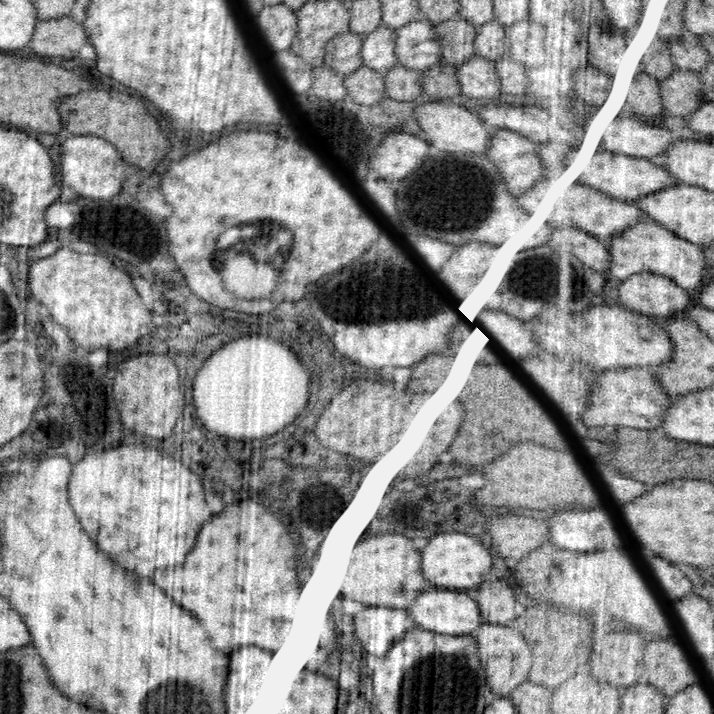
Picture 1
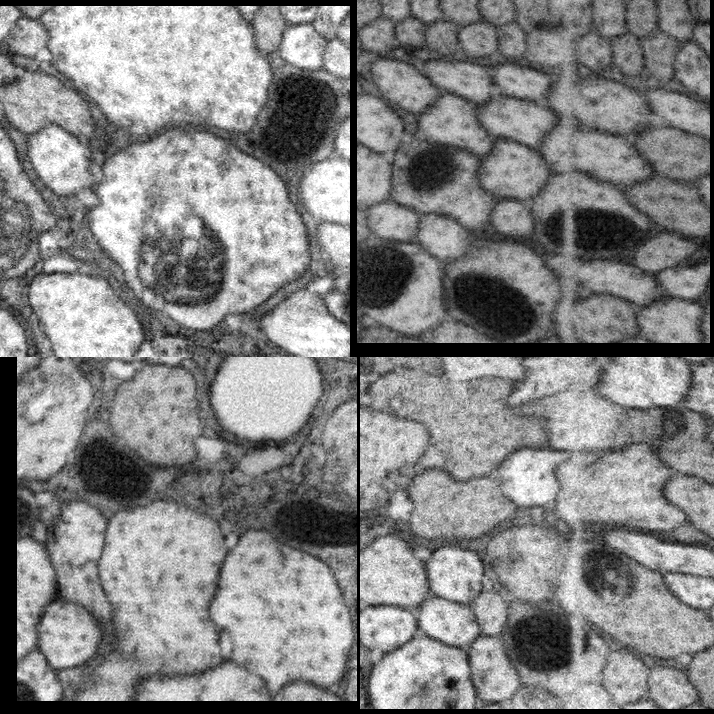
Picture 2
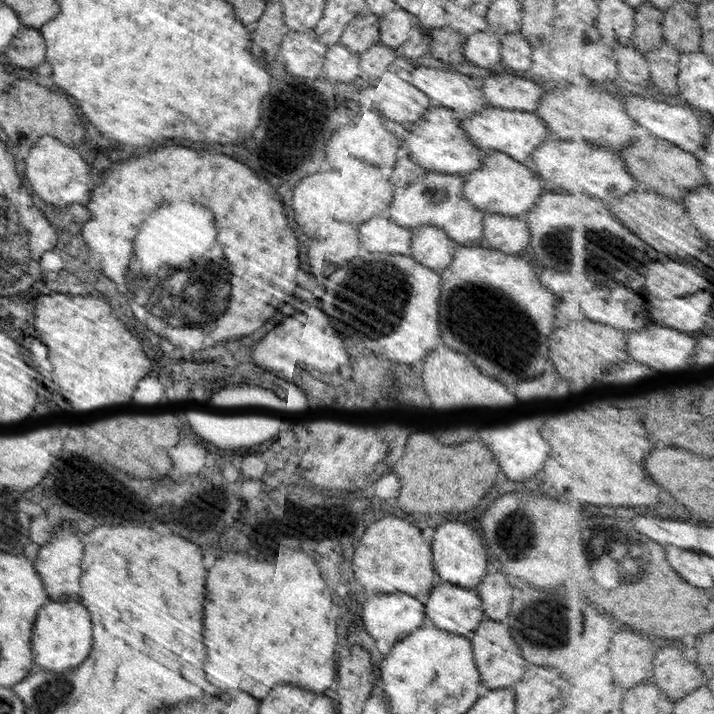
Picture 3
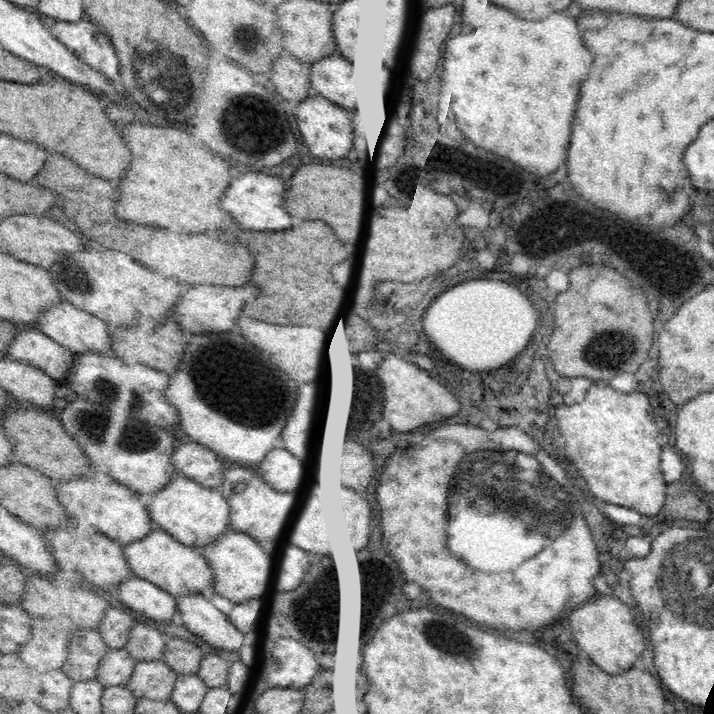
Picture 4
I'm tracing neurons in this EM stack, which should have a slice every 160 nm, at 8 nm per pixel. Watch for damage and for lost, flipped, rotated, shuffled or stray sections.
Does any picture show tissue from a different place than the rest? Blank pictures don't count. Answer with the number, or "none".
none

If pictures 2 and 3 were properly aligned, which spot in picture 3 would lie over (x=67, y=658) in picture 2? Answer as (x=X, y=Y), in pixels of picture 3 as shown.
(x=47, y=667)

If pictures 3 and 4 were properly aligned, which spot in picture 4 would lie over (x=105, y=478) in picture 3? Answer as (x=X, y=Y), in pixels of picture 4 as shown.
(x=638, y=281)

